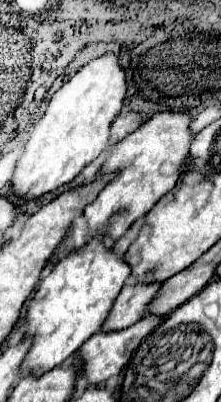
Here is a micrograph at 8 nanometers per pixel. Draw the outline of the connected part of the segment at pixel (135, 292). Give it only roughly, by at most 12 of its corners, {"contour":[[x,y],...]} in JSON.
{"contour":[[125,284],[101,332],[133,326],[161,284]]}

